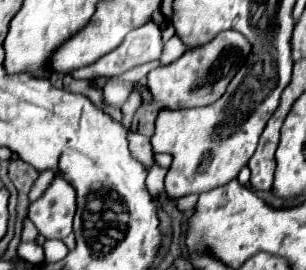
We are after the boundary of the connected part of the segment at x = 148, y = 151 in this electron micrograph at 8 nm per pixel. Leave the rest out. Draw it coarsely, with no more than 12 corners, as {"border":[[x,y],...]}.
{"border":[[129,132],[129,148],[147,170],[153,148],[143,134]]}

